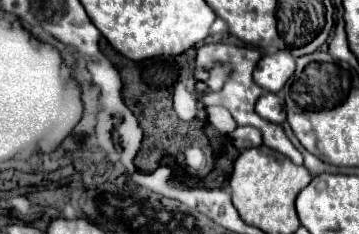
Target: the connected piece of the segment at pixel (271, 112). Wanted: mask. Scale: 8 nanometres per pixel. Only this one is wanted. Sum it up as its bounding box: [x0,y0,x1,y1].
[256,93,286,123]

